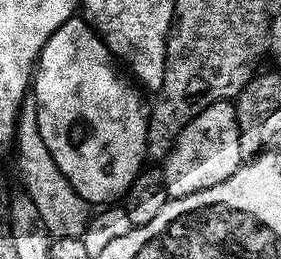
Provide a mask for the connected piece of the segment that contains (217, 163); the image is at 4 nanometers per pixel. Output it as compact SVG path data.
M231 101L210 104L181 132L168 157L163 159L164 183L169 198L190 196L194 192L202 192L206 188L214 188L214 184L222 184L242 165L240 153L240 127L236 124L236 108Z

